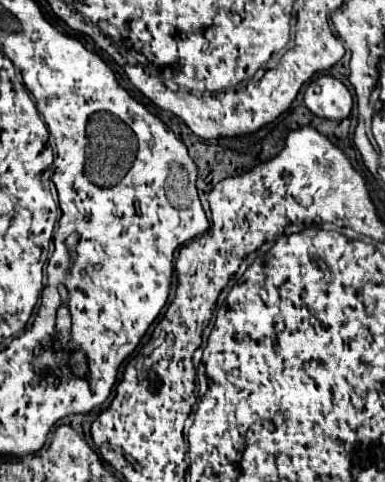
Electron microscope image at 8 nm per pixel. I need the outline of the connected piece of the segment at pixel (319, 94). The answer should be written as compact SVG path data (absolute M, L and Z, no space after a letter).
M324 74L314 78L304 94L306 106L322 118L336 118L342 120L352 110L352 94L344 82L338 78Z

